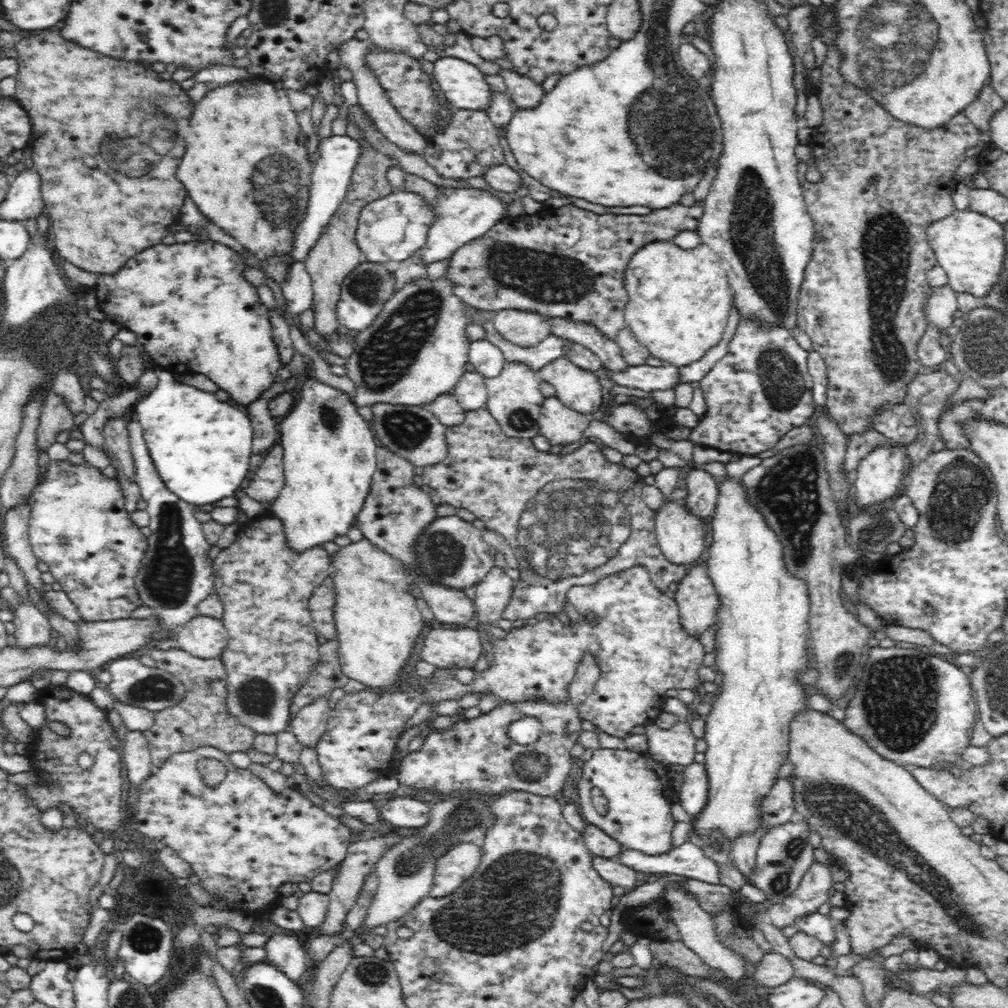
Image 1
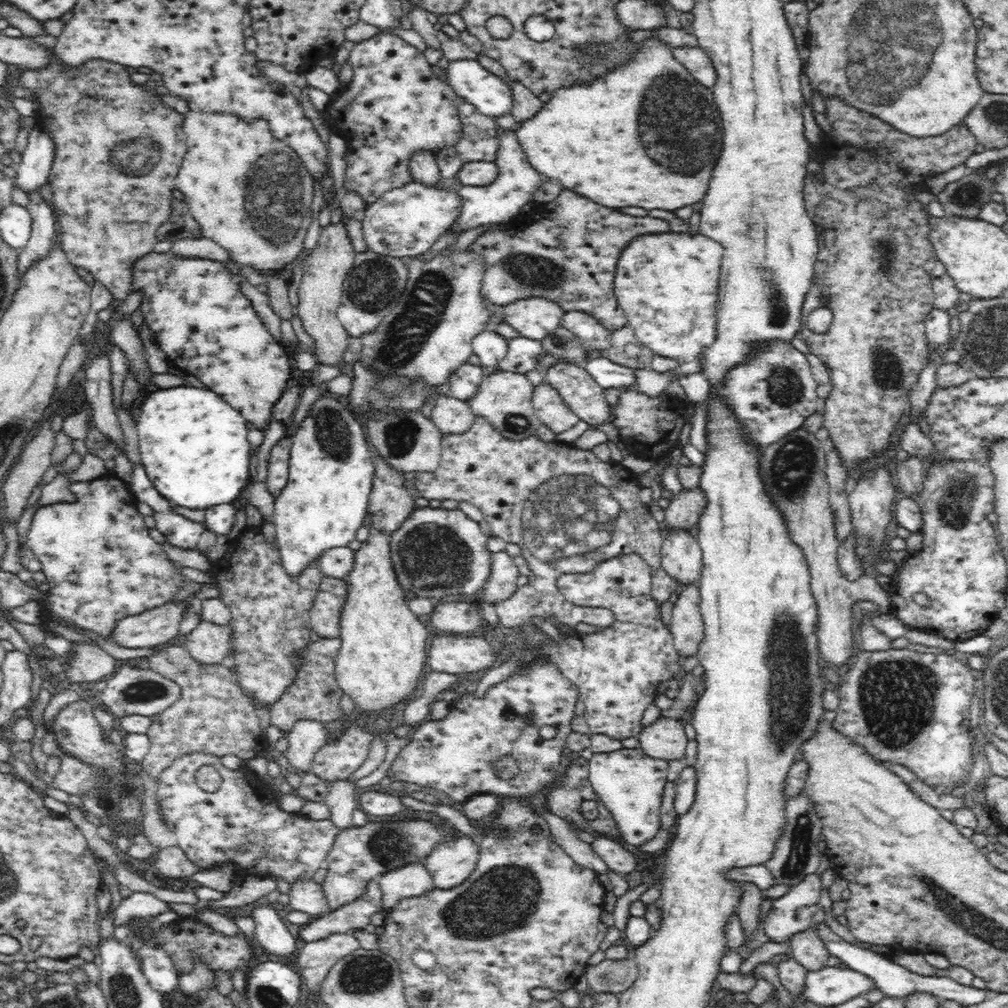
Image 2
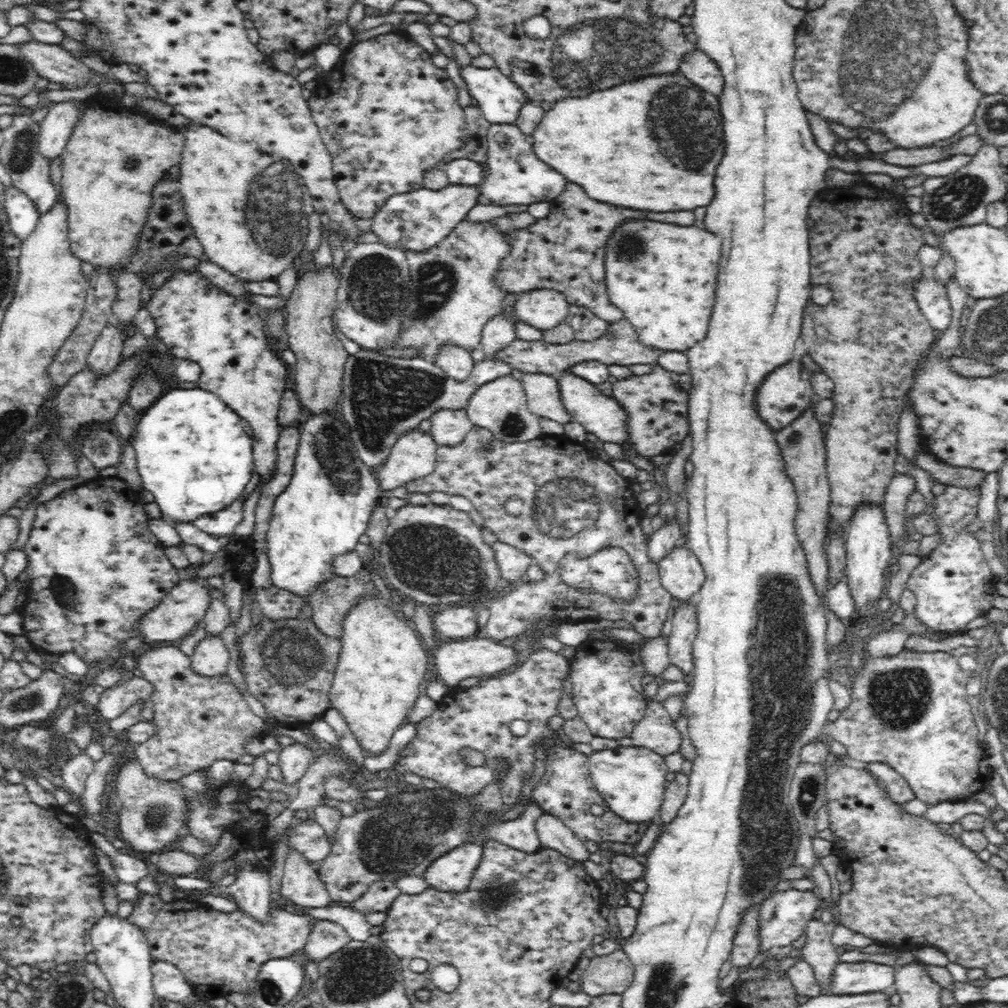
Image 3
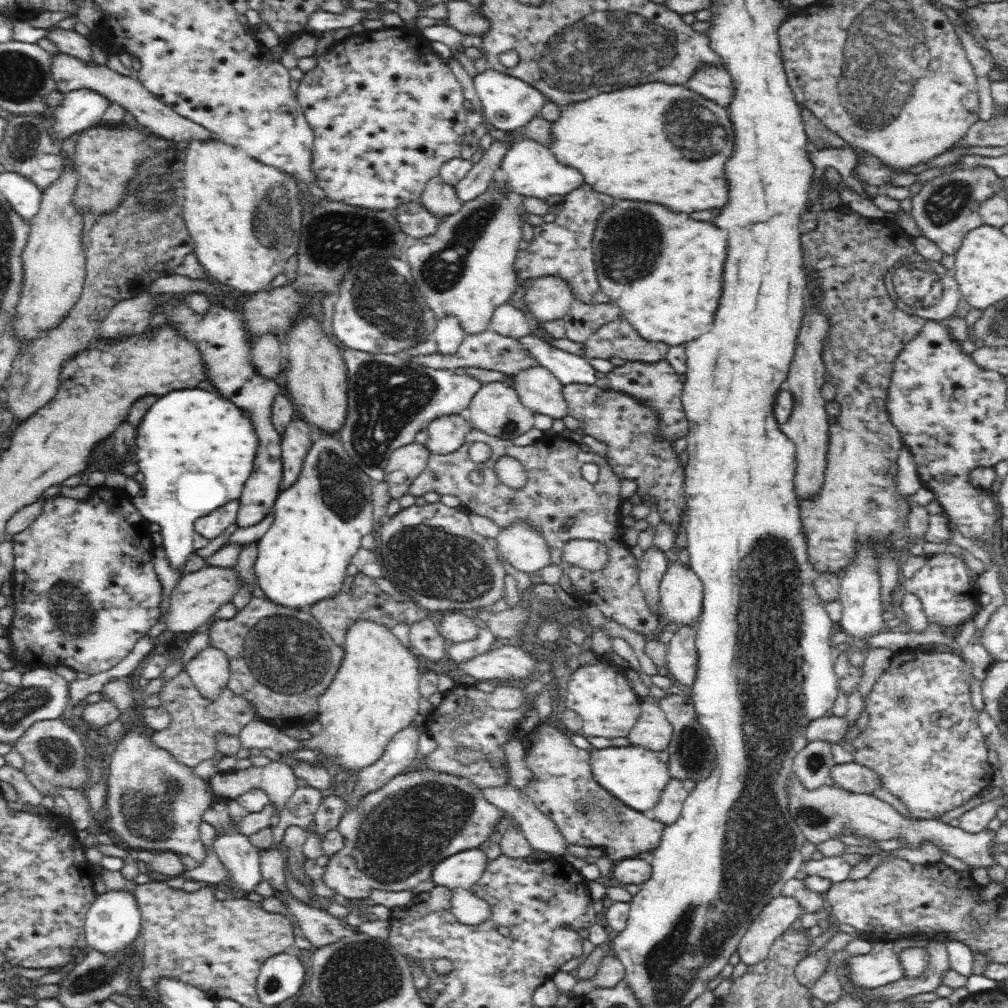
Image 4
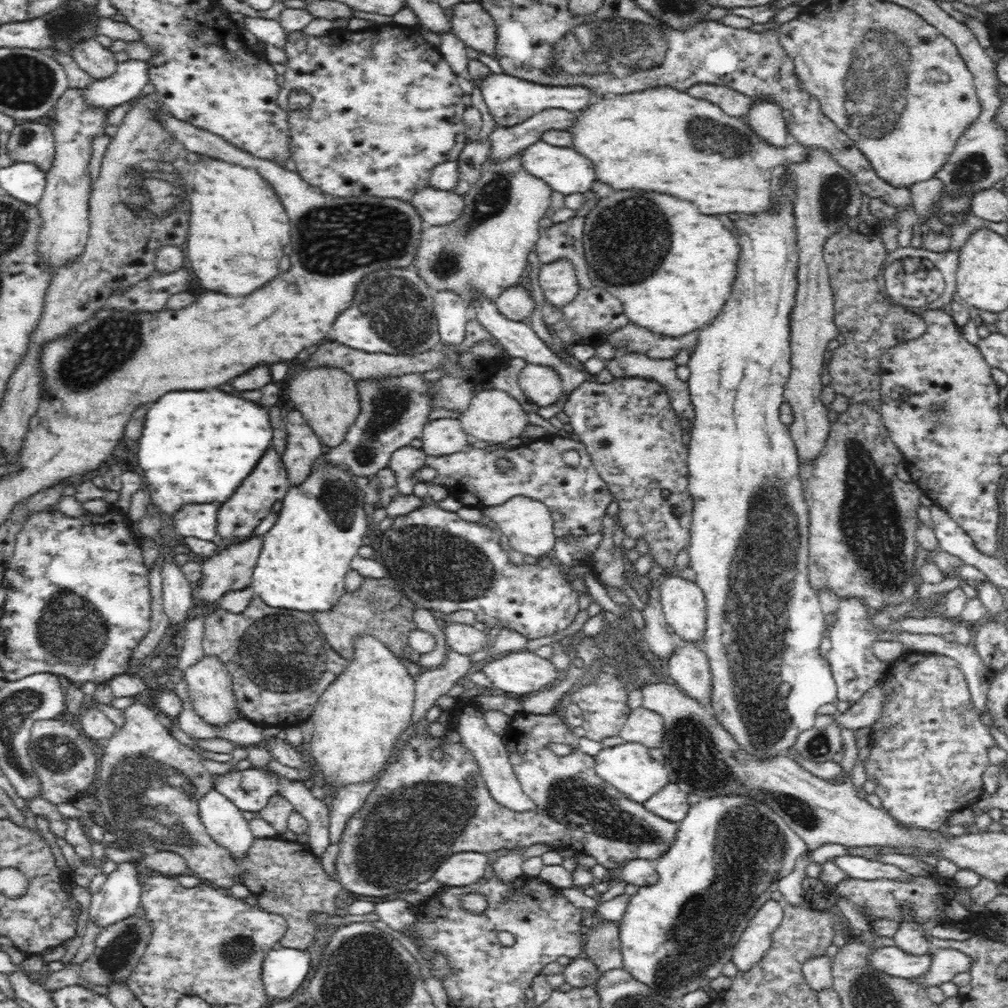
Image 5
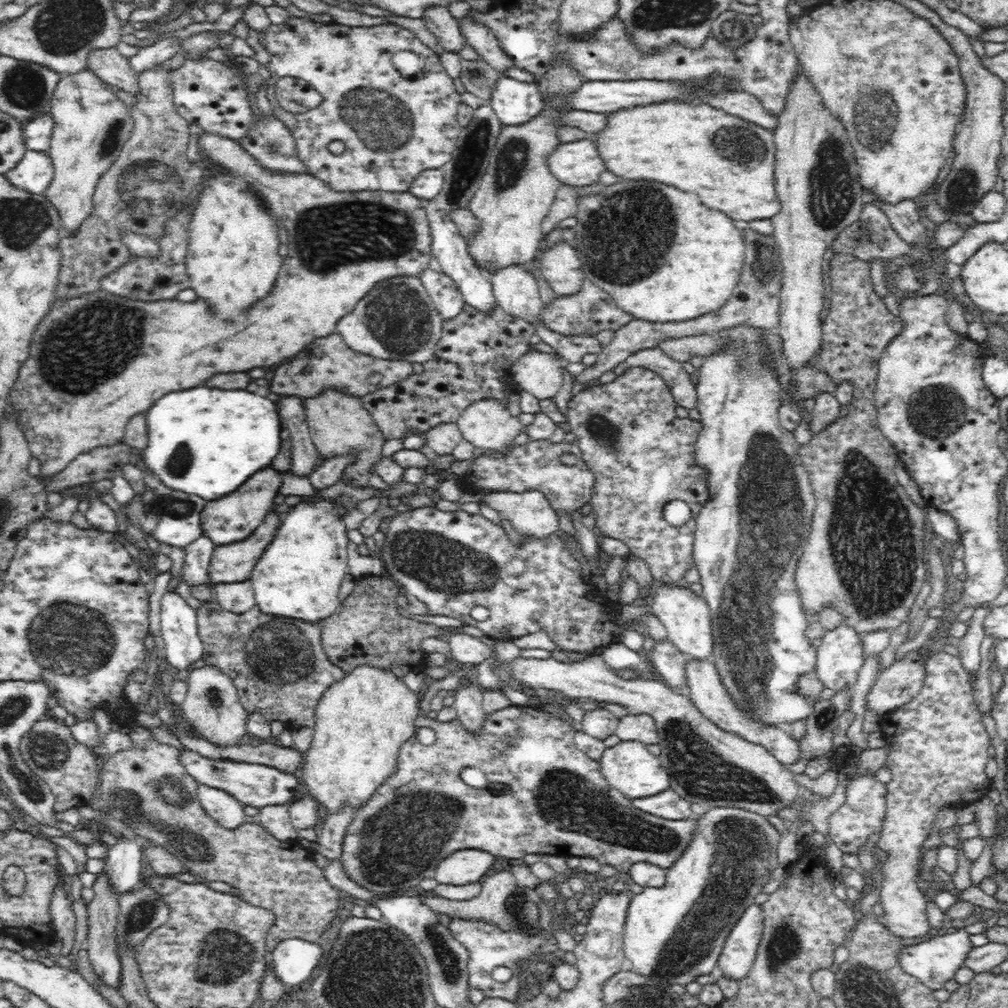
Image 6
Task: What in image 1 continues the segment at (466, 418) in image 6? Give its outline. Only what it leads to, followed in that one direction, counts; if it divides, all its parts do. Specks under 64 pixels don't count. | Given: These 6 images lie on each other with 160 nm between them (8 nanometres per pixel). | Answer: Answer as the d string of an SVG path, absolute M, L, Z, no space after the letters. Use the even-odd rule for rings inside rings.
M506 362L500 374L486 378L488 398L485 409L498 421L506 436L532 439L539 435L538 419L541 418L541 406L545 402L541 381L537 371L518 362Z

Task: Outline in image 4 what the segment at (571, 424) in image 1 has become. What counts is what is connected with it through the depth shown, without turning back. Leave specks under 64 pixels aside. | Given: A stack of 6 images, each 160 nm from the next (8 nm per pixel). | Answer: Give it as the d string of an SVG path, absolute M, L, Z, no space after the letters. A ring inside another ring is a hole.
M541 364L514 374L513 386L522 404L532 412L553 419L568 415L563 384Z

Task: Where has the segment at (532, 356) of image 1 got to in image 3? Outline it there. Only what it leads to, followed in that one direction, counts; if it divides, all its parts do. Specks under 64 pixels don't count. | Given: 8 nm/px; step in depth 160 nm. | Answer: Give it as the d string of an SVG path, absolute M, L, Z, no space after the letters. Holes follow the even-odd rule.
M360 349L355 354L349 354L343 368L342 394L339 407L343 420L348 424L351 441L360 460L376 469L385 464L390 454L390 448L396 444L397 438L402 434L416 429L422 420L430 419L439 409L466 409L471 393L490 379L506 376L513 368L503 360L483 359L478 361L469 378L462 382L455 382L446 375L437 363L427 363L422 358L397 359L384 354L379 354L368 349Z

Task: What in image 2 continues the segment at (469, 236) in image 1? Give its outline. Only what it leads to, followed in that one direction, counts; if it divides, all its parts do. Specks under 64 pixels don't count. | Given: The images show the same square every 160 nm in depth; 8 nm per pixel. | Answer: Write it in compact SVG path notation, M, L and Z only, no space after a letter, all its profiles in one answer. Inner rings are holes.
M499 130L499 147L493 163L498 167L498 176L491 185L486 186L459 186L456 193L462 199L462 208L454 224L444 233L450 231L465 232L470 228L489 224L507 224L509 220L520 213L520 208L532 202L532 194L542 186L540 174L530 166L526 160L526 155L522 152L522 147L518 144L518 139L514 136L514 130Z

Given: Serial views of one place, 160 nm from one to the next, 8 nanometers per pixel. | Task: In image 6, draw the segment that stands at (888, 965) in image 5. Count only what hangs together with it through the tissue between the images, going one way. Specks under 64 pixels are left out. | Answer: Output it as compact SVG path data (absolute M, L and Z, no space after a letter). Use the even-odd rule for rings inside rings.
M963 928L938 933L921 944L908 945L901 949L901 952L897 955L902 969L907 974L920 980L932 991L943 988L948 980L955 978L956 972L963 967L964 962L974 948L968 936L968 932Z

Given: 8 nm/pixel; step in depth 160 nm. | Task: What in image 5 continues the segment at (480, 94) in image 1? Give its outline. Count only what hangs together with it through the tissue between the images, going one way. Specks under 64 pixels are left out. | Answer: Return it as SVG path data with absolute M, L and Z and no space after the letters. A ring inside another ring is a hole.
M506 73L490 75L479 82L479 89L488 107L490 115L498 127L512 127L532 118L536 114L550 108L564 109L576 114L580 109L586 108L600 97L594 96L590 89L584 85L553 87L536 84L507 75Z

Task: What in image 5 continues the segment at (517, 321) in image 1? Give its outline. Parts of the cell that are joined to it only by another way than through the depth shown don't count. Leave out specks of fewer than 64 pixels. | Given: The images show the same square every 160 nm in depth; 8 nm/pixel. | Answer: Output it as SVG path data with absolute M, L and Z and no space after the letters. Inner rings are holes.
M566 261L540 268L539 285L546 301L558 308L572 302L581 289L574 267Z

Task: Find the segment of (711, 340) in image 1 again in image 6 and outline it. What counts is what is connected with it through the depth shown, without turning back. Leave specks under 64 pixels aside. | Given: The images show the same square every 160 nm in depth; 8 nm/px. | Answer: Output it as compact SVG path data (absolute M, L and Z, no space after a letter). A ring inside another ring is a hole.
M618 180L617 183L607 185L598 194L586 195L578 200L576 213L577 225L573 228L577 237L575 248L585 272L585 278L592 281L596 286L605 290L616 304L631 314L632 318L650 321L651 323L682 323L699 316L708 315L709 312L722 309L724 304L733 296L733 291L738 286L741 272L744 268L746 245L741 234L741 225L734 226L734 220L730 220L726 214L720 212L706 212L702 208L702 202L698 196L688 192L678 192L678 188L666 188L666 184L654 184L652 180Z

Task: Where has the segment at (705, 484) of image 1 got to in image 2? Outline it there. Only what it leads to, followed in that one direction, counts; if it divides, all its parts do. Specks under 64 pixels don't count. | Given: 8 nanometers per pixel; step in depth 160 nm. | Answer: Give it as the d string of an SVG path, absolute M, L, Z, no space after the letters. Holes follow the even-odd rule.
M700 488L682 491L671 500L669 508L665 510L662 524L663 530L668 528L687 528L698 524L699 516L708 506L708 499Z

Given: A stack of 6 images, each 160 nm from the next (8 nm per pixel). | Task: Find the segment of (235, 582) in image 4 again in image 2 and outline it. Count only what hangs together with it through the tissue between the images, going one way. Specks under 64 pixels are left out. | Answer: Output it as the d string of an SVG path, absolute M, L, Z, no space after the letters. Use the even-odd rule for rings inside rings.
M188 600L168 602L135 616L118 620L110 637L128 648L154 647L171 643L178 636L178 625L186 614Z

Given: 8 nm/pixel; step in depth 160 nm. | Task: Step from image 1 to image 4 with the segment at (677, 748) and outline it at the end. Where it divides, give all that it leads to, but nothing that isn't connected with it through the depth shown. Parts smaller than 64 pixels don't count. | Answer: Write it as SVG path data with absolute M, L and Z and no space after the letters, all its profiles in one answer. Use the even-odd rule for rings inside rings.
M652 693L641 704L641 715L627 734L631 745L652 751L666 751L672 740L673 727L660 707L658 694Z

